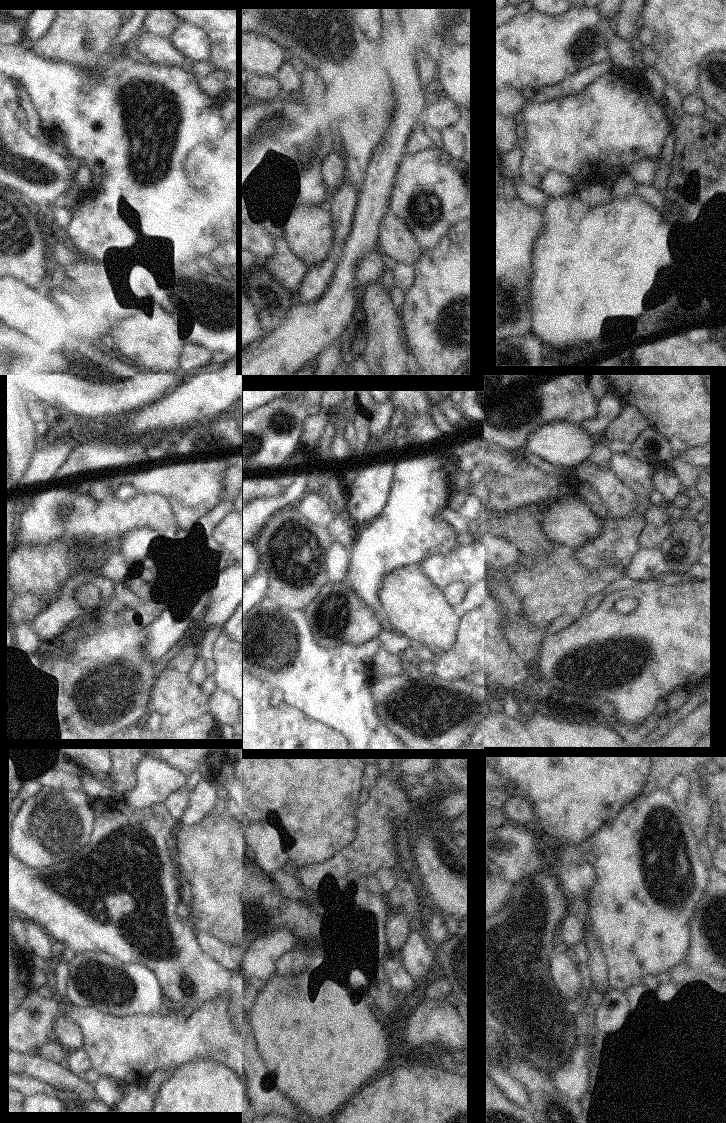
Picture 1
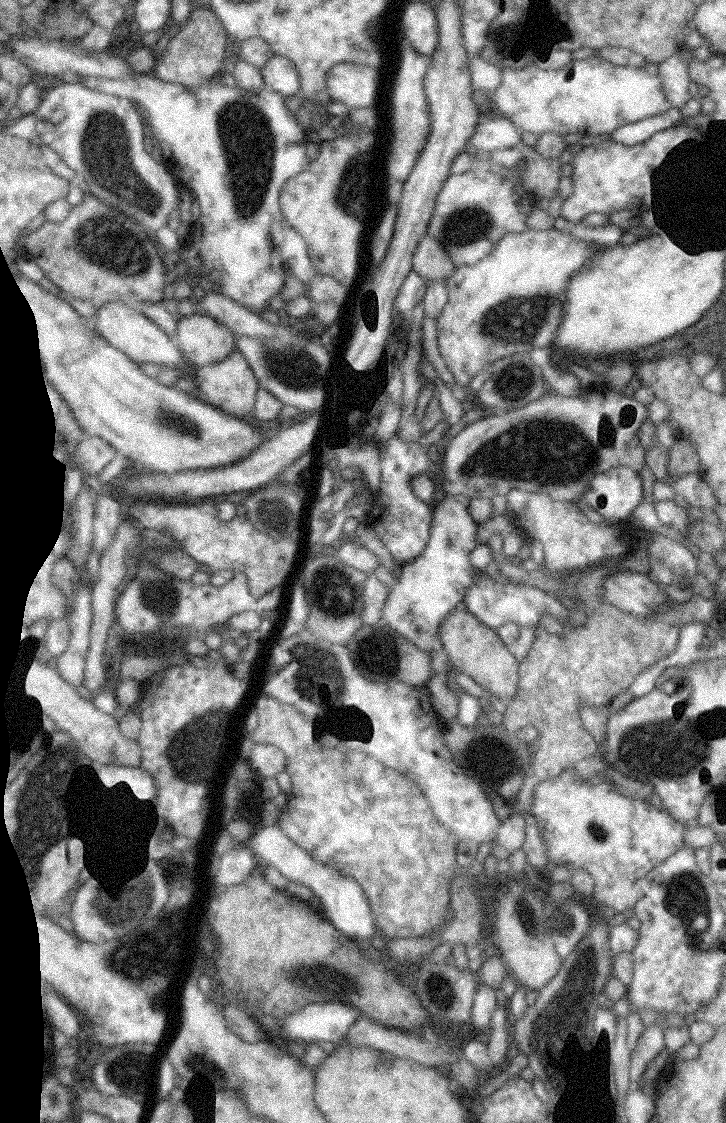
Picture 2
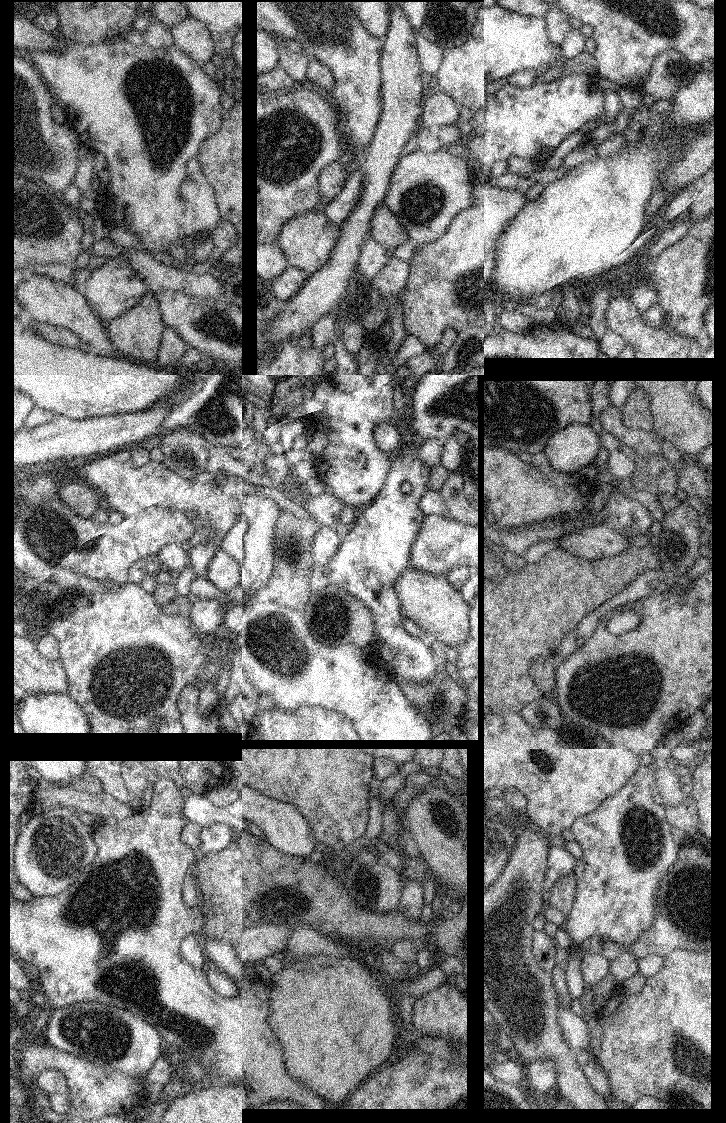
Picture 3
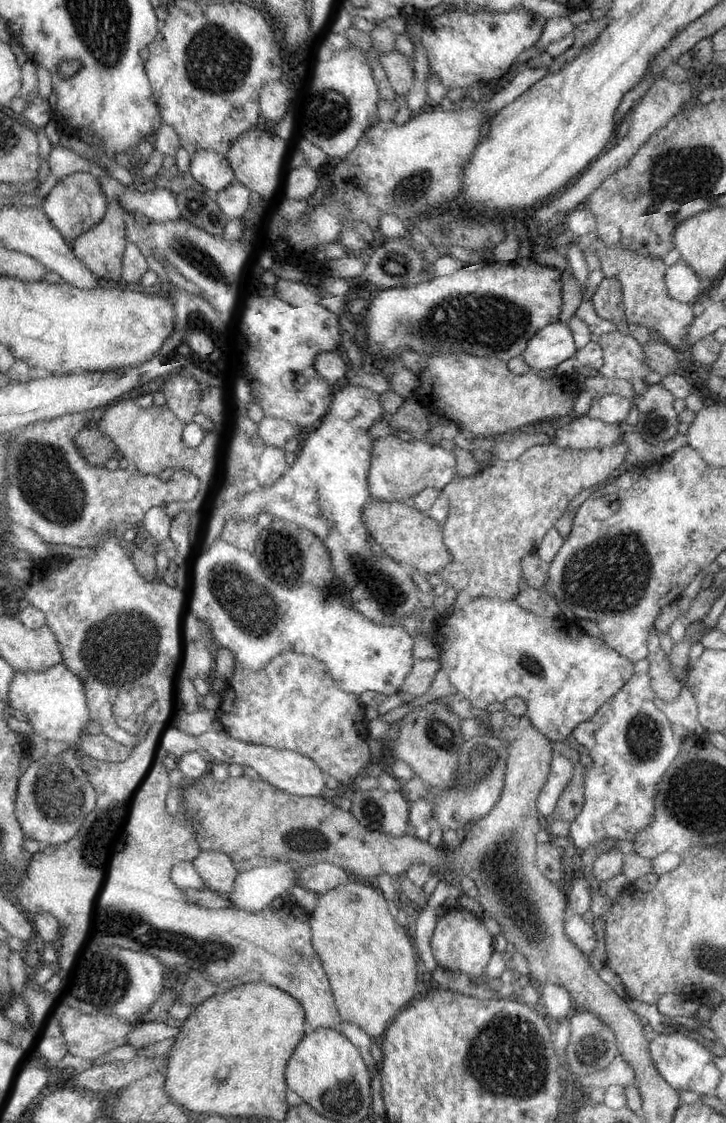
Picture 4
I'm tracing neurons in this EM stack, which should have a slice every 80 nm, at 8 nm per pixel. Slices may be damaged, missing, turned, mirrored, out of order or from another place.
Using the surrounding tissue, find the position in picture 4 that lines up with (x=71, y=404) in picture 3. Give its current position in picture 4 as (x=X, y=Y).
(x=50, y=358)

